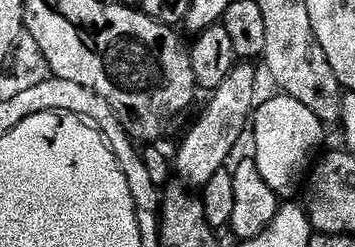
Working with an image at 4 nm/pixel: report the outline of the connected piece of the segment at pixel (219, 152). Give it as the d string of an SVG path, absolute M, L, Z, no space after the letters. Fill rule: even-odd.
M236 66L227 77L223 79L219 87L210 92L210 97L205 109L196 119L195 123L186 133L176 155L175 155L175 171L182 183L189 187L204 188L216 173L222 172L226 168L225 160L237 145L241 133L248 126L250 117L252 116L255 107L255 75L250 71L250 66Z

